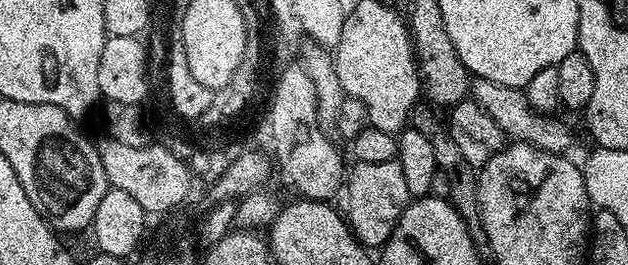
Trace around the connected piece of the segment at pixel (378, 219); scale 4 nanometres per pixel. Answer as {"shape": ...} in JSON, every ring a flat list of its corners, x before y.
{"shape":[[399,160,387,161,386,163,362,163,361,161,356,161,355,164,347,170,346,173,346,193,348,189,348,213,346,209,346,220,348,222,349,229,352,230,352,234,355,235,356,240,360,242,361,245,365,247,382,247,390,239,390,235,394,231,394,227,398,223,398,219,402,215,402,211,408,205,410,200,410,194,408,188,406,187,406,175,402,175,402,167,400,166]]}

